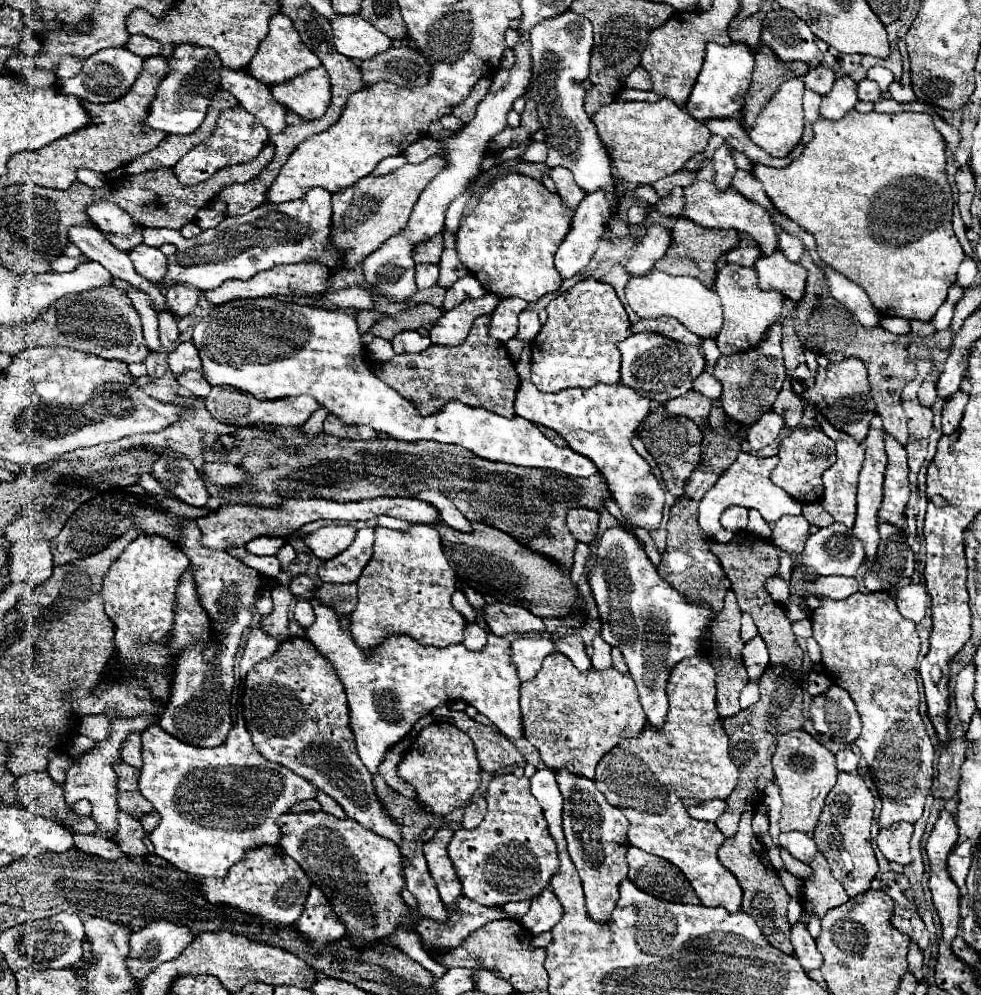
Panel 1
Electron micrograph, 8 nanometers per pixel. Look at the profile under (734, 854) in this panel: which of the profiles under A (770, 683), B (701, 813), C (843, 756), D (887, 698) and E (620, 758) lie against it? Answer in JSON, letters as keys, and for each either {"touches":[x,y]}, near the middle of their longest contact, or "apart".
{"A":{"touches":[739,822]},"B":"apart","C":"apart","D":"apart","E":{"touches":[732,874]}}

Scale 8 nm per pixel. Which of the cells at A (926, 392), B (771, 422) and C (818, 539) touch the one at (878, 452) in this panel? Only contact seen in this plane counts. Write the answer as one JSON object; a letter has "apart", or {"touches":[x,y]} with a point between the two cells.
{"A":"apart","B":"apart","C":{"touches":[860,541]}}

